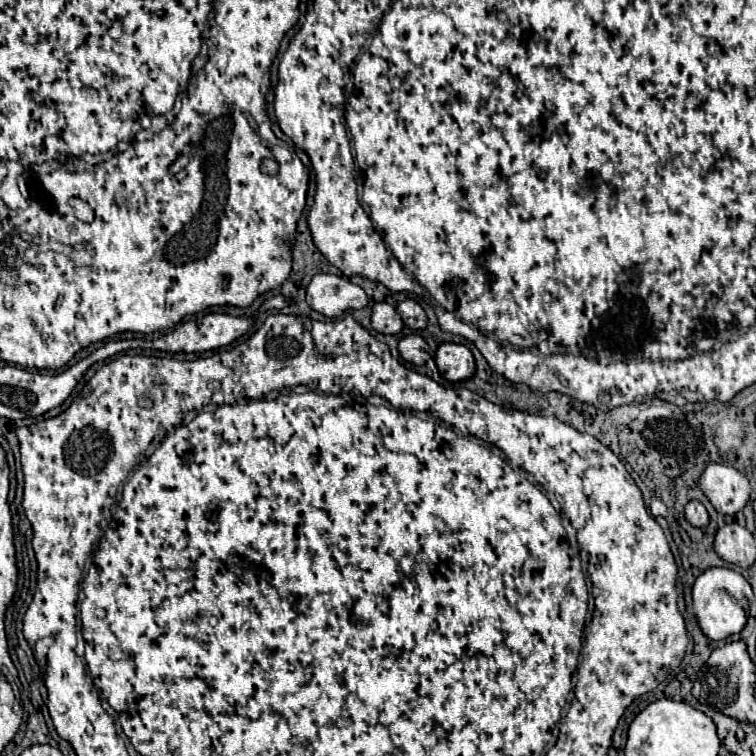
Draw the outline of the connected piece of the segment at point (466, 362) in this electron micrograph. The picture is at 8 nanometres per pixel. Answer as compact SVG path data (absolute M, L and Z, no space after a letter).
M442 343L438 347L436 365L438 365L442 377L450 383L470 379L476 371L470 349L466 345L456 345L456 343Z

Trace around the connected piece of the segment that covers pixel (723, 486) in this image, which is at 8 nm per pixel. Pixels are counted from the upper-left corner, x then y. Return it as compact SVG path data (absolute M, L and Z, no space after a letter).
M708 463L700 475L700 489L720 515L742 511L750 497L748 479L734 467L720 463Z

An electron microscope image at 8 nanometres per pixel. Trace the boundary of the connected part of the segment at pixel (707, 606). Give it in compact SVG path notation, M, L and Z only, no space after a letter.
M728 567L706 569L696 579L696 583L692 587L694 613L696 613L696 619L698 619L698 625L700 625L702 633L712 641L720 641L720 639L726 639L730 635L740 633L746 625L746 611L742 607L738 607L732 601L732 597L740 599L740 597L750 597L750 595L752 595L752 587L738 571L728 569Z

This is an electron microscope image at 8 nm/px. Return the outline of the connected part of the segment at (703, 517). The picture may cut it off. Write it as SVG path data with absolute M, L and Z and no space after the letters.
M690 501L686 505L686 519L694 525L694 527L706 527L708 525L708 511L700 501Z

